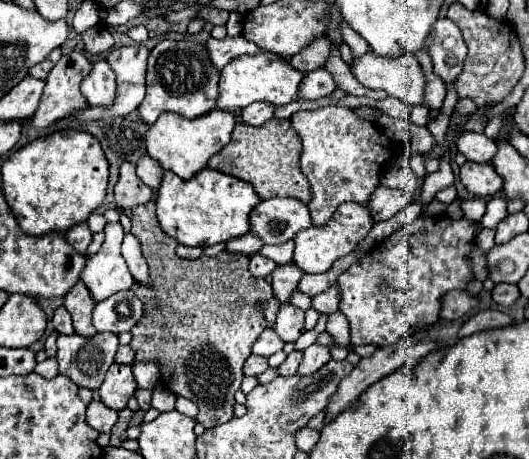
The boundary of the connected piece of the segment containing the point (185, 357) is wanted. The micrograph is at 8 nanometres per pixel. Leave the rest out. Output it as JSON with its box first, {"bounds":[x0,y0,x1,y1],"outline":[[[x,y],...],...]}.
{"bounds":[130,200,272,428],"outline":[[[156,200],[148,204],[140,204],[132,210],[132,228],[130,232],[140,240],[142,256],[148,262],[152,288],[136,284],[132,290],[144,302],[144,318],[132,328],[130,346],[136,352],[136,360],[156,360],[162,372],[162,384],[178,396],[192,400],[198,406],[196,422],[206,428],[214,428],[218,424],[234,418],[234,392],[240,390],[240,382],[244,378],[242,366],[246,358],[252,354],[252,344],[268,326],[264,318],[264,304],[272,298],[270,284],[260,278],[256,280],[248,272],[248,256],[222,252],[218,256],[200,256],[196,260],[184,260],[176,254],[178,242],[162,232],[156,218]]]}

